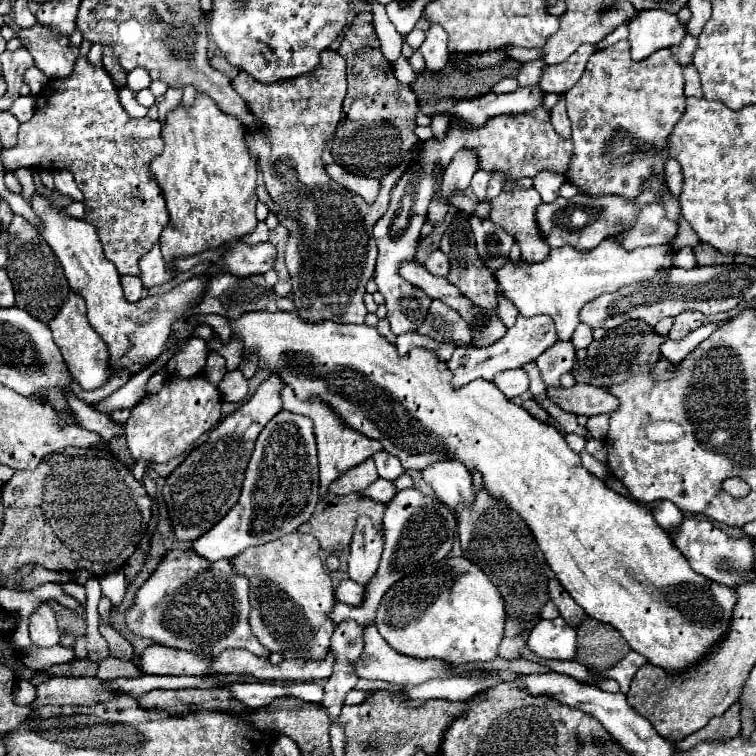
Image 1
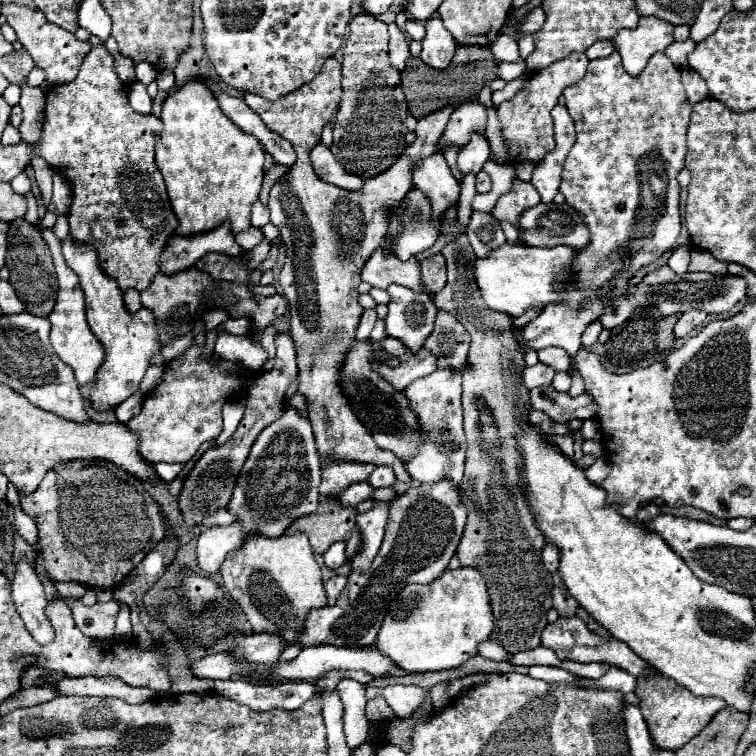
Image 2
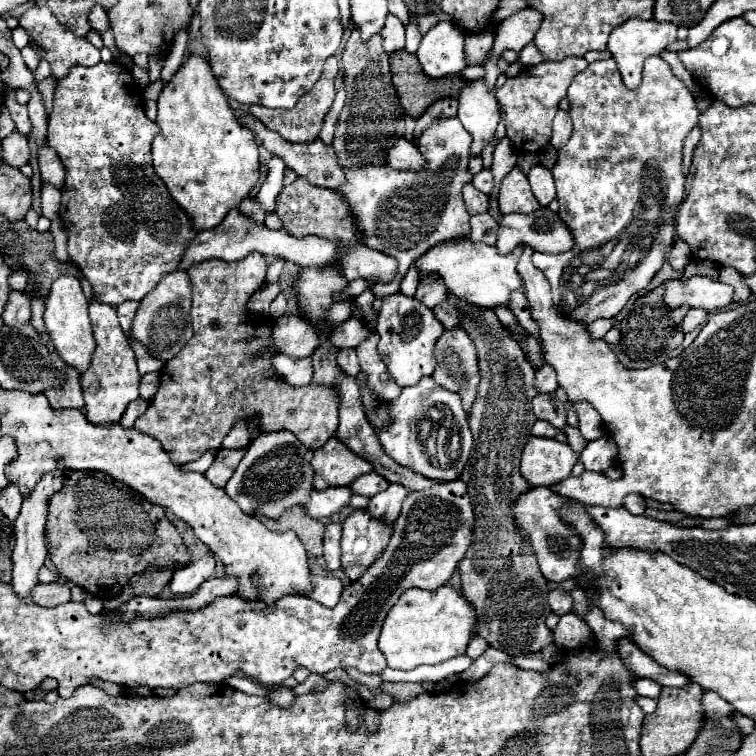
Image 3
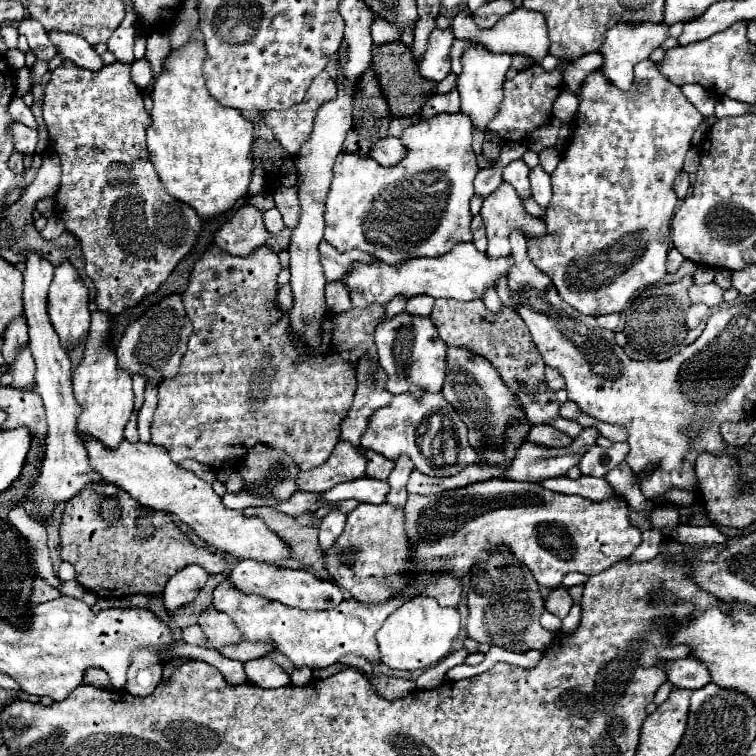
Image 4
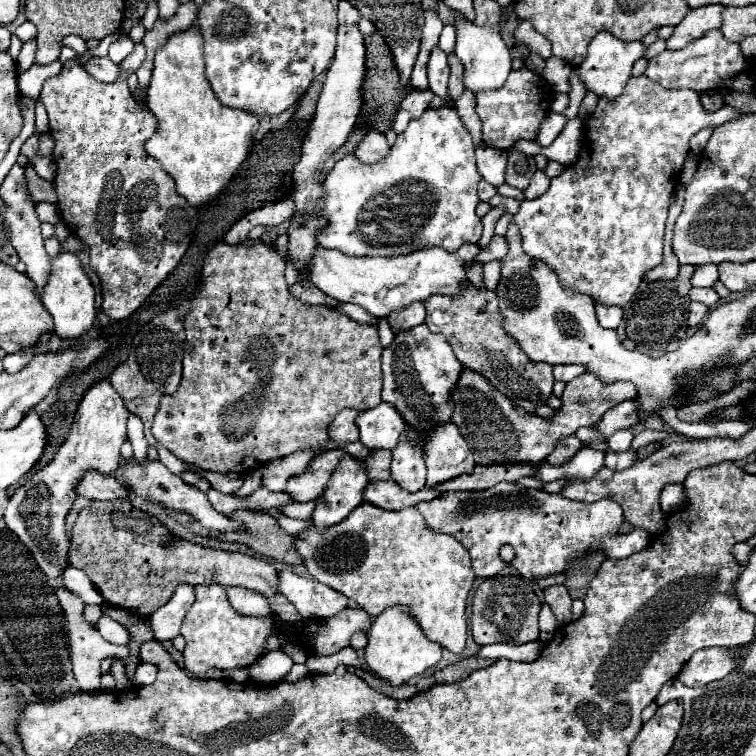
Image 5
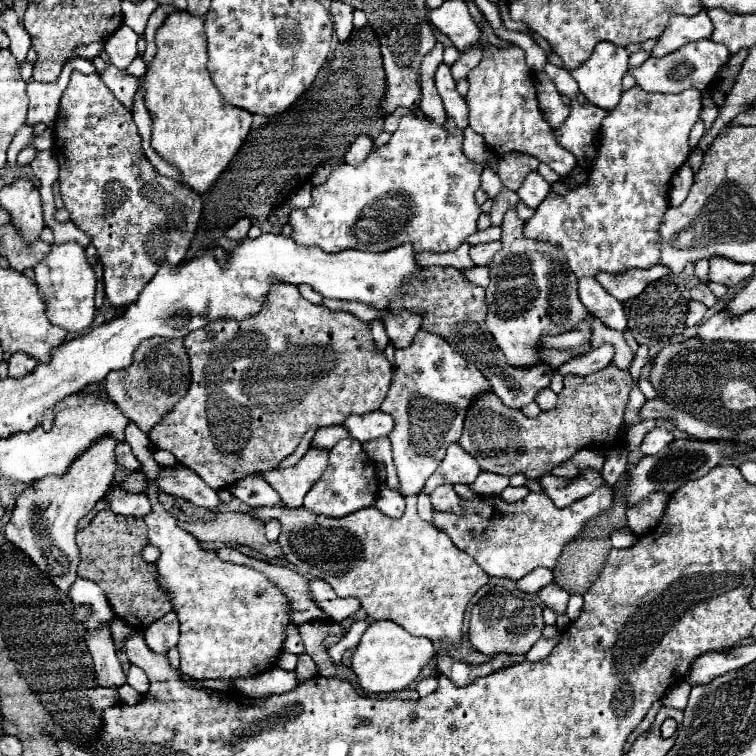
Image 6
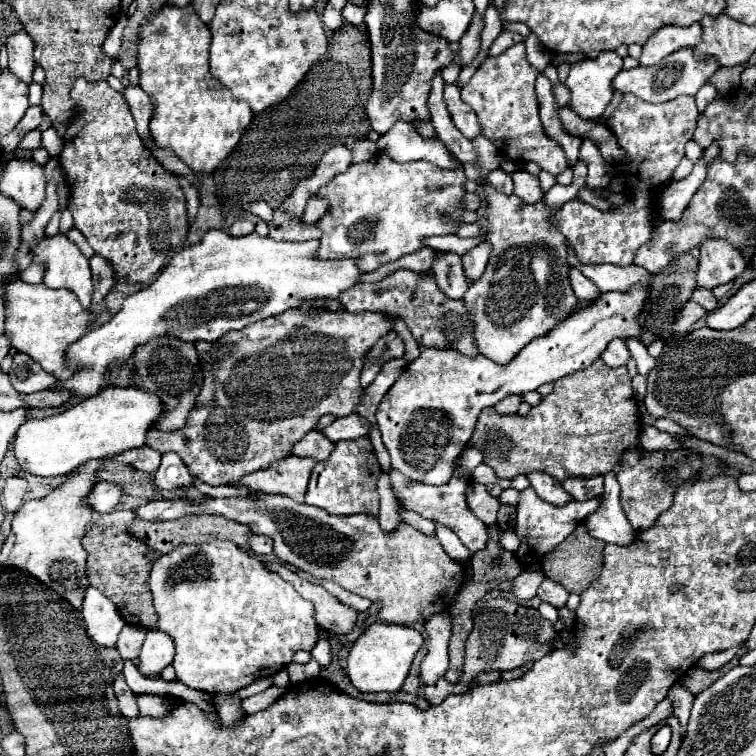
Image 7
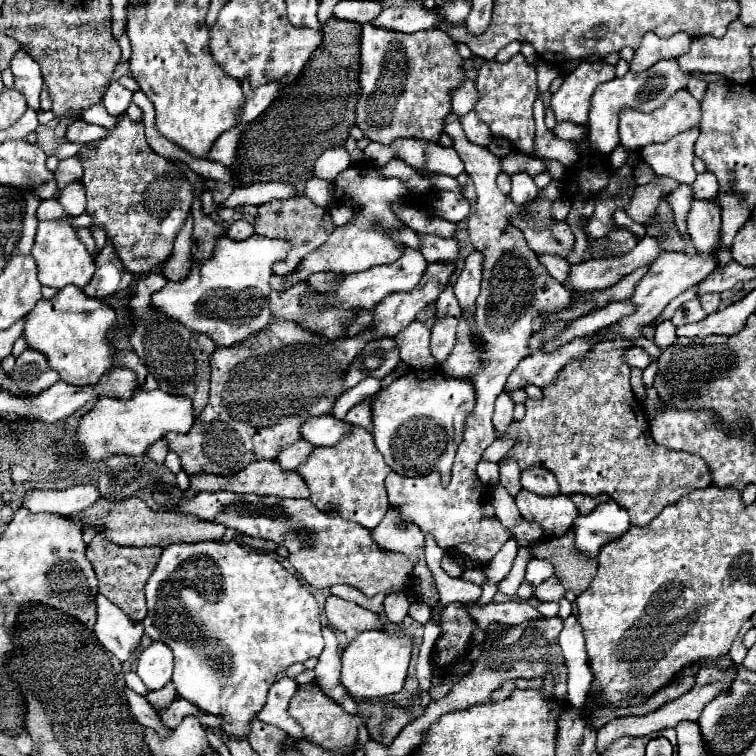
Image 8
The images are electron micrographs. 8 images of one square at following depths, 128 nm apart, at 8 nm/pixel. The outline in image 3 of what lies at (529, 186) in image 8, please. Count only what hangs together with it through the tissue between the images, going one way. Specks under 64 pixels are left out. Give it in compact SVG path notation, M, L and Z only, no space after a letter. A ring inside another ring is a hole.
M542 164L532 166L532 170L528 172L528 180L530 180L532 192L536 194L536 198L538 198L538 202L542 206L548 206L556 198L554 176L552 176L552 170L550 168L546 168Z

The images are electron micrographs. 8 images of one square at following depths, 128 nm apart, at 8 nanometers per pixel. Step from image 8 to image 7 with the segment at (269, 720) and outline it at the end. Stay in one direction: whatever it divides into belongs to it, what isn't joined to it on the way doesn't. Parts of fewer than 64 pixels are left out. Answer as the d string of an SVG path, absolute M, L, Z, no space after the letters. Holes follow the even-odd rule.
M270 686L266 692L262 694L256 694L256 696L250 696L250 698L244 698L242 700L242 710L246 714L252 714L252 712L260 712L264 708L268 708L268 704L272 704L274 700L280 698L280 694L284 694L286 690L284 688L276 688L276 686Z

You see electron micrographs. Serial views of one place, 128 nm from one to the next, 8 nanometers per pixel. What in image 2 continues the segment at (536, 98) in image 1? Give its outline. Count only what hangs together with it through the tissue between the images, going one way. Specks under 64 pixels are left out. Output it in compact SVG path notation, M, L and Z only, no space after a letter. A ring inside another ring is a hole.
M470 100L464 104L458 104L448 120L448 126L444 130L444 136L440 140L440 152L448 144L464 146L472 134L484 134L488 122L486 106L478 100Z

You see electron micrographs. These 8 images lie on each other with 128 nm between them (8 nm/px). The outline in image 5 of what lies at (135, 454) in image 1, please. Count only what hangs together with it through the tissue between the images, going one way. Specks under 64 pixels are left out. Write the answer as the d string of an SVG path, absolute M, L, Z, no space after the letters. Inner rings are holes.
M258 240L258 242L248 242L240 246L228 246L224 242L218 242L206 256L204 260L204 270L202 270L202 282L200 288L194 292L190 300L190 310L184 318L184 330L186 330L186 342L184 342L184 374L182 382L176 388L174 394L166 394L160 400L158 412L154 416L152 424L152 434L160 446L170 450L176 458L196 464L202 470L208 472L220 472L220 474L244 474L250 468L256 468L264 462L284 458L288 454L294 454L298 450L314 450L314 452L328 452L326 444L330 442L328 436L328 426L332 424L334 416L344 410L344 408L360 408L368 410L374 408L382 402L380 392L382 392L382 370L380 370L380 354L382 354L382 344L378 336L378 326L374 324L360 324L354 322L352 318L340 314L336 308L328 306L308 306L298 300L294 300L288 292L288 284L284 280L284 258L278 256L274 248L270 248L270 242Z

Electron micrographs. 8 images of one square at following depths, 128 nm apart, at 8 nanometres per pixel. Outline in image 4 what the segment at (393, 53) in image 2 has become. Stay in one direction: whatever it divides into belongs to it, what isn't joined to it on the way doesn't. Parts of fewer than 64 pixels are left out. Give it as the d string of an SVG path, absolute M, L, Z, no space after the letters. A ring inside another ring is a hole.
M376 18L372 24L372 38L376 44L384 44L384 42L396 42L402 38L402 30L398 28L398 24L390 24L382 18Z

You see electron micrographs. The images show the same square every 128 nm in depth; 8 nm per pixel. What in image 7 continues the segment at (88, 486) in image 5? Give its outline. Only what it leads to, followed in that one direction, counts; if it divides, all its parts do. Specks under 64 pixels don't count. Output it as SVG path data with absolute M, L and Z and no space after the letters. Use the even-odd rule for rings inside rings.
M256 494L254 498L204 498L202 506L190 506L184 500L150 500L132 510L138 518L144 520L174 520L186 514L222 514L240 524L248 524L254 534L266 534L274 540L274 554L298 570L318 578L332 580L340 584L344 590L364 596L376 604L380 604L380 620L388 624L426 624L434 614L440 614L450 608L452 600L464 586L466 576L470 574L470 562L450 558L440 540L436 536L426 536L414 530L408 524L400 524L394 532L384 532L376 516L370 514L354 514L354 516L332 516L322 508L310 504L296 504L286 496L278 494Z

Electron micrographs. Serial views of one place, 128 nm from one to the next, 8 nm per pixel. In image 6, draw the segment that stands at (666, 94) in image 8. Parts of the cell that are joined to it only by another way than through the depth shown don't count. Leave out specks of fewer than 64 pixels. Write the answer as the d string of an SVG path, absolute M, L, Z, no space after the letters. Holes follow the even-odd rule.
M702 38L692 44L686 44L684 48L676 50L676 52L670 52L662 58L648 58L642 66L634 68L632 74L638 82L638 86L648 92L678 94L686 88L698 88L700 92L704 92L704 90L712 88L714 78L718 76L718 70L728 62L728 58L730 58L730 52L724 44L718 44L712 38Z

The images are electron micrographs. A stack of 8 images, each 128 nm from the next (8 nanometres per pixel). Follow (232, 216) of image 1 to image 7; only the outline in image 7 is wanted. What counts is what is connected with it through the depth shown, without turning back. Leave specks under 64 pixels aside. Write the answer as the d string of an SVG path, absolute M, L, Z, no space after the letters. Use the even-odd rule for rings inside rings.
M162 6L140 32L138 68L140 88L154 98L150 134L162 148L172 150L198 178L210 176L234 150L252 120L252 110L234 100L228 88L208 72L210 30L196 12L176 6Z

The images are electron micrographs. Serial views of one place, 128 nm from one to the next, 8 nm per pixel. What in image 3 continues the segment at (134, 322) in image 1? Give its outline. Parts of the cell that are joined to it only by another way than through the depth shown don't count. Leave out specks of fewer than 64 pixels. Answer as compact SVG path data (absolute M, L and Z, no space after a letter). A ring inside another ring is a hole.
M94 296L90 302L90 322L94 328L96 352L92 356L90 368L80 376L84 402L86 402L84 410L86 410L88 420L92 420L92 424L112 424L112 422L118 422L120 416L124 414L124 408L140 396L138 386L140 386L142 376L138 374L134 350L118 324L116 308L102 304Z

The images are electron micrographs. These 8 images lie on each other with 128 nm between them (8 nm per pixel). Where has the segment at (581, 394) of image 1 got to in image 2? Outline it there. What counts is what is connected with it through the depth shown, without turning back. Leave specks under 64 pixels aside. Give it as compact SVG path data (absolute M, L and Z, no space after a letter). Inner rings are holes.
M552 386L530 390L530 404L536 410L546 412L556 422L570 422L572 418L594 418L598 414L598 404L590 394L570 396L568 392L558 392Z

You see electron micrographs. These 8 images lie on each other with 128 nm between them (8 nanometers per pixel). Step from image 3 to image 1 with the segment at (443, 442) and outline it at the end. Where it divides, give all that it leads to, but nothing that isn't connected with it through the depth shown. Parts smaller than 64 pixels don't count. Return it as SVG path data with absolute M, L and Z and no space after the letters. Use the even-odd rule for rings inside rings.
M518 316L516 324L512 328L508 328L506 334L492 346L478 348L478 346L470 344L466 348L456 348L448 366L452 366L456 386L468 384L470 380L476 380L476 378L492 380L502 370L522 368L526 363L535 361L554 342L556 342L556 330L554 330L554 322L548 316L536 316L536 318ZM442 460L442 464L432 464L432 468L422 472L422 478L450 510L456 510L458 506L472 506L476 500L472 476L464 464L458 464L458 460Z

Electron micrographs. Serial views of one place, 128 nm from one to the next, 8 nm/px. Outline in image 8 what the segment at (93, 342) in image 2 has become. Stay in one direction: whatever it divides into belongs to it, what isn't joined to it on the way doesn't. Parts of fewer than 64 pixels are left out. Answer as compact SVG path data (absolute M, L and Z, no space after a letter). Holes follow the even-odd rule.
M54 220L38 224L38 234L34 240L32 256L38 266L40 284L50 286L50 288L64 288L66 284L74 284L82 290L92 280L92 274L96 270L94 258L88 254L84 244L76 238L74 228L70 228L66 224L58 224Z

